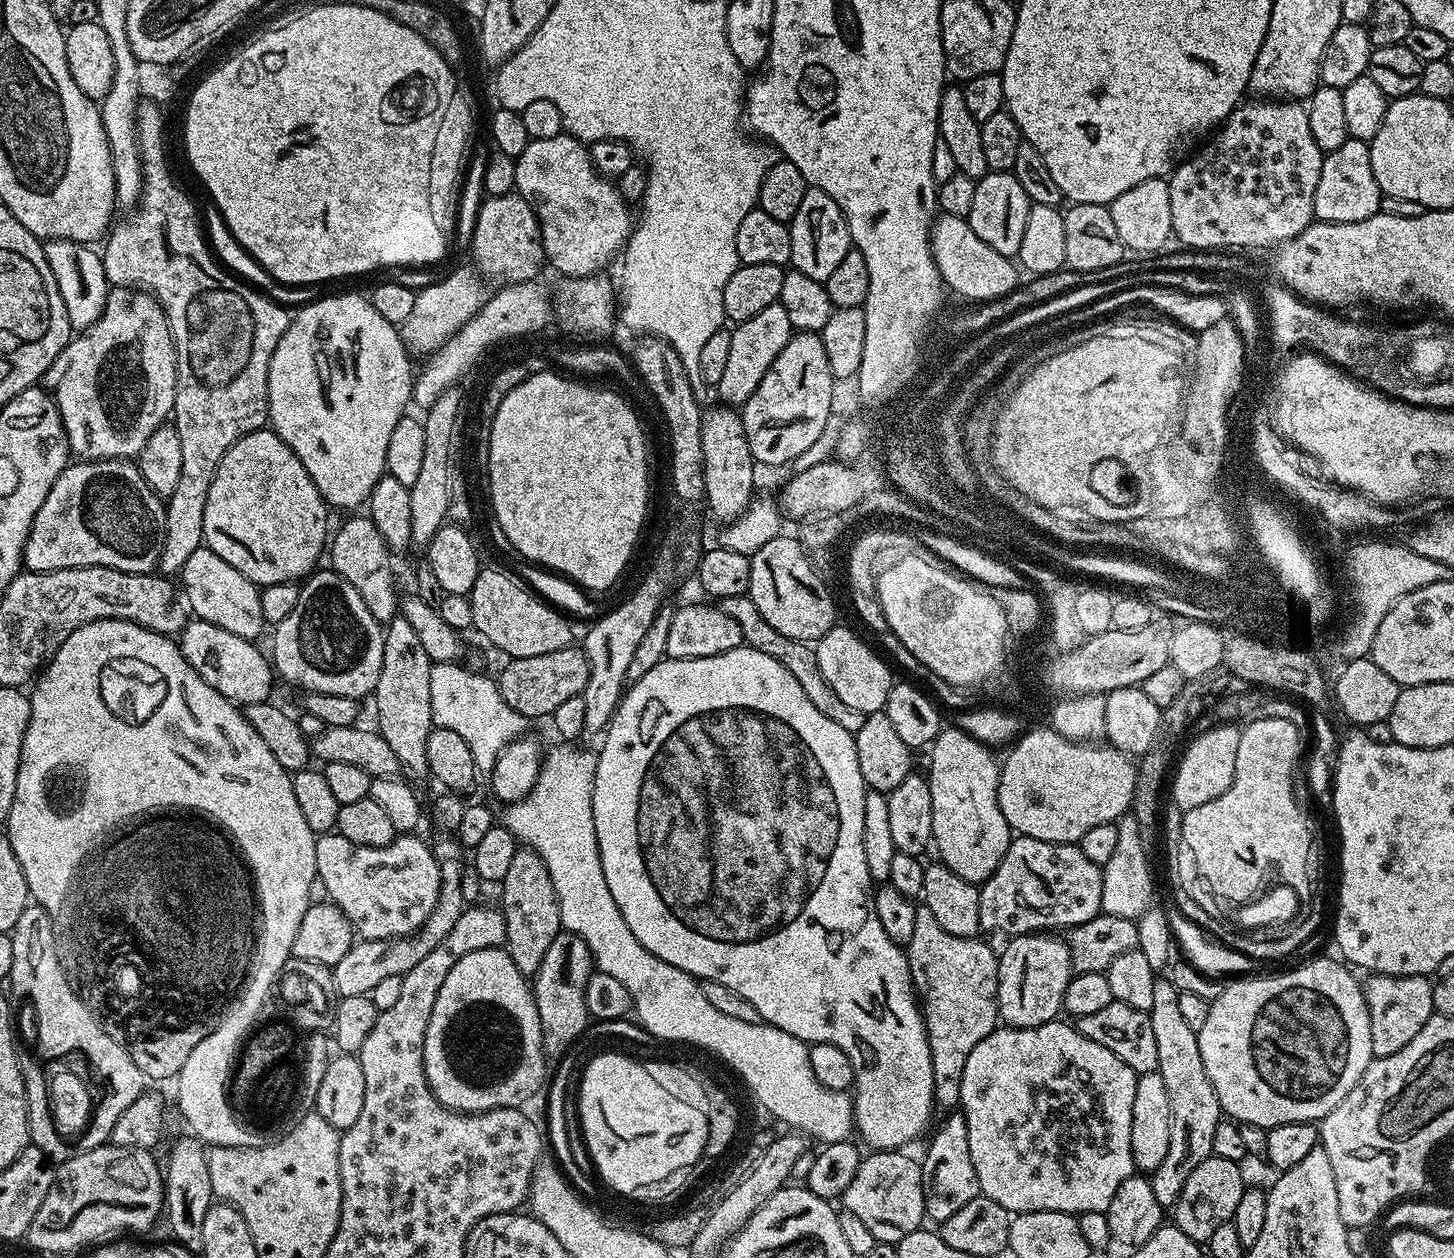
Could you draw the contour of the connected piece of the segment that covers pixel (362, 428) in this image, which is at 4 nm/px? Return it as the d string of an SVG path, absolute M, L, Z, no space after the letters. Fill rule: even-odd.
M344 292L341 296L323 296L303 305L297 311L300 313L297 316L295 313L289 319L286 334L282 334L278 346L274 346L274 358L270 358L270 374L268 375L268 424L271 431L276 432L278 438L282 438L282 442L286 442L290 450L294 450L294 454L298 454L298 462L306 466L306 474L310 474L314 486L318 486L318 494L322 494L325 504L333 509L352 508L348 510L356 510L359 509L356 508L359 504L361 507L367 501L376 483L379 482L381 476L385 475L386 450L390 434L393 433L398 420L409 411L410 401L414 396L414 367L412 368L410 353L404 346L397 325L382 318L367 295L355 296L352 292Z

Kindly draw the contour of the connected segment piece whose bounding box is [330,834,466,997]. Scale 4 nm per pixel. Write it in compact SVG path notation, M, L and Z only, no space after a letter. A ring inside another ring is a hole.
M444 834L436 839L440 840L431 841L430 847L440 871L440 893L438 902L434 902L434 910L430 910L430 918L426 918L424 925L411 936L398 936L394 940L360 940L353 943L352 948L346 950L340 961L330 968L330 984L333 989L336 987L337 997L369 995L378 982L394 975L401 977L414 970L414 966L418 966L418 962L422 962L422 958L426 958L426 954L430 954L430 950L434 950L434 946L438 946L438 942L442 942L442 938L450 934L452 927L458 923L458 918L462 918L466 907L462 898L466 852L464 856L463 846L451 835Z

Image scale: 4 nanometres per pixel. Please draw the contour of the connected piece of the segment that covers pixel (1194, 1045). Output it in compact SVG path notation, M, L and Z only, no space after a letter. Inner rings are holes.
M1156 979L1154 1006L1147 1013L1158 1045L1156 1071L1162 1074L1162 1082L1166 1082L1166 1091L1170 1093L1170 1150L1166 1150L1162 1166L1158 1166L1158 1170L1150 1176L1154 1196L1164 1210L1175 1205L1178 1194L1182 1194L1182 1186L1186 1186L1186 1178L1190 1178L1190 1173L1212 1155L1214 1129L1222 1119L1218 1094L1214 1094L1214 1086L1210 1086L1210 1078L1206 1078L1206 1066L1202 1066L1197 1032L1190 1030L1190 1025L1180 1013L1177 995L1171 980Z

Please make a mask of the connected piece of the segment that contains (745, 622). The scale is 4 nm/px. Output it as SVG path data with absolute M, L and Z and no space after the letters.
M748 595L726 598L719 601L718 607L730 618L734 618L734 622L738 622L744 644L747 647L758 650L762 654L770 654L770 658L782 662L782 666L786 666L786 670L790 670L790 674L794 674L794 678L798 678L798 686L802 686L806 698L810 698L810 702L814 702L814 707L822 714L826 714L826 718L830 718L830 722L838 722L838 726L842 726L842 730L853 734L862 730L865 713L846 706L846 702L842 702L842 698L838 698L838 694L834 694L834 690L830 690L830 686L826 686L826 678L822 678L822 670L818 670L816 653L805 641L786 638L786 634L778 634L778 630L774 630L774 626L770 626L770 622L766 622L766 618L762 618L762 614L758 614L758 606L754 606L754 602Z

